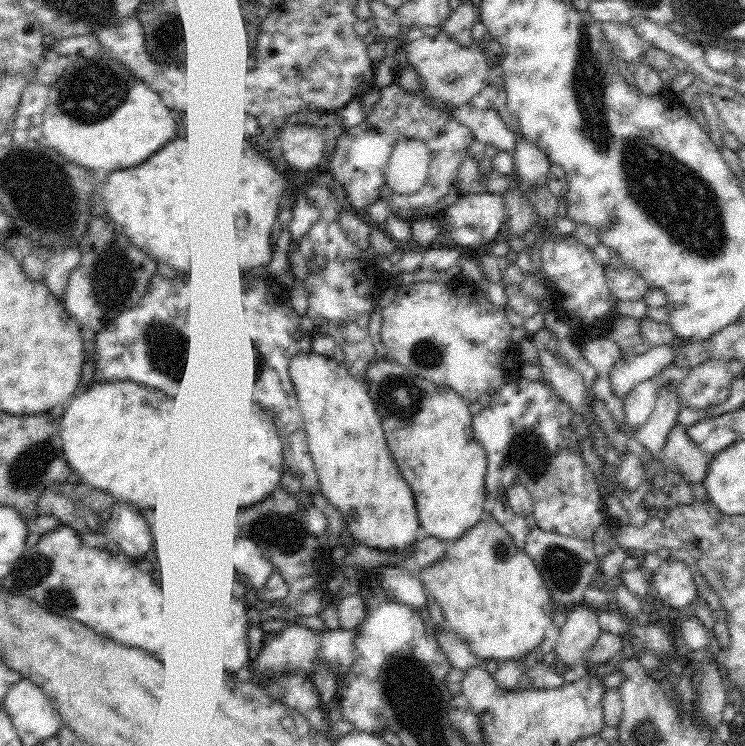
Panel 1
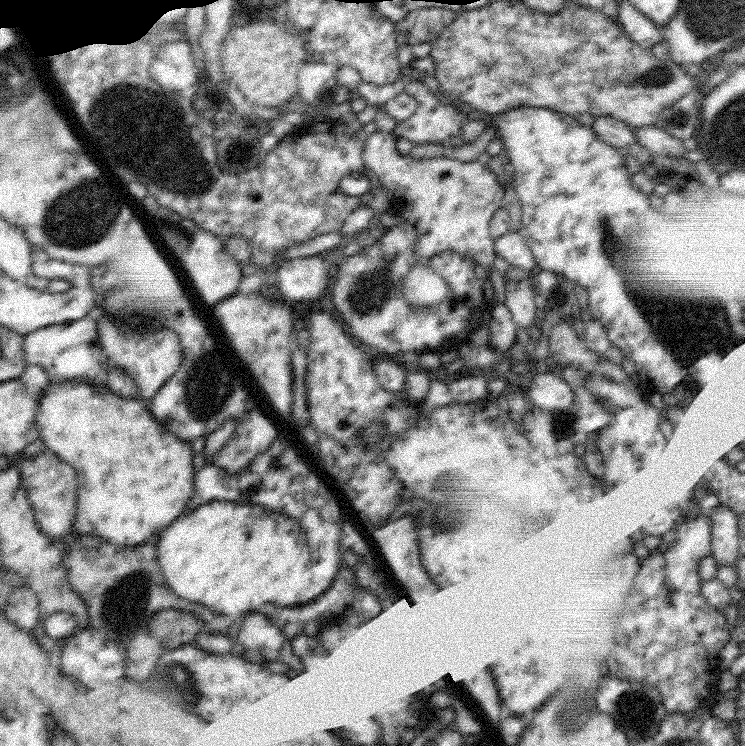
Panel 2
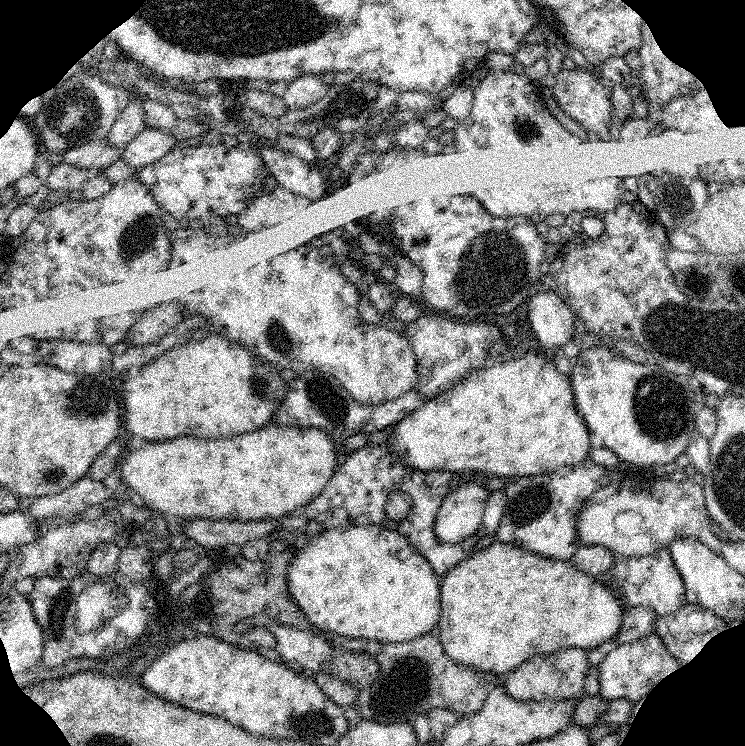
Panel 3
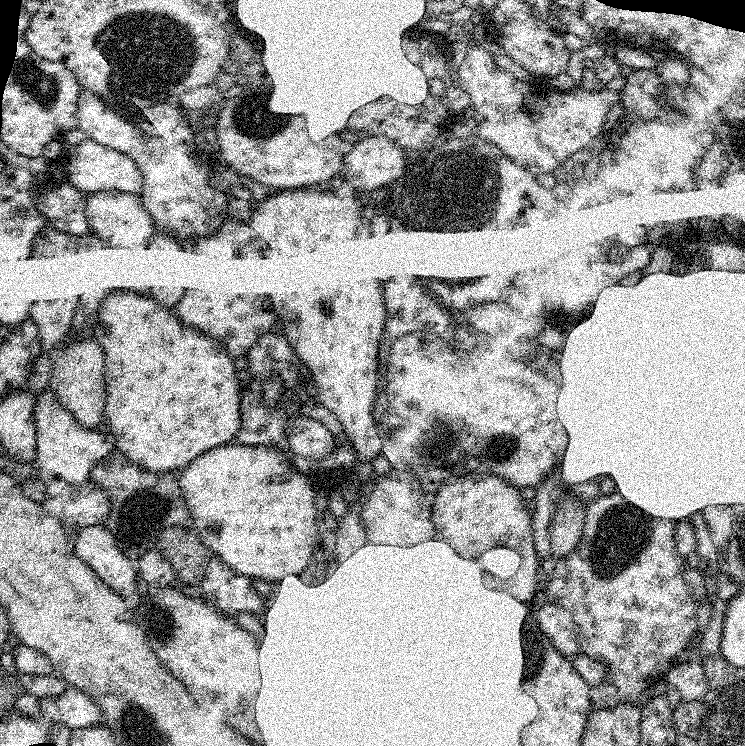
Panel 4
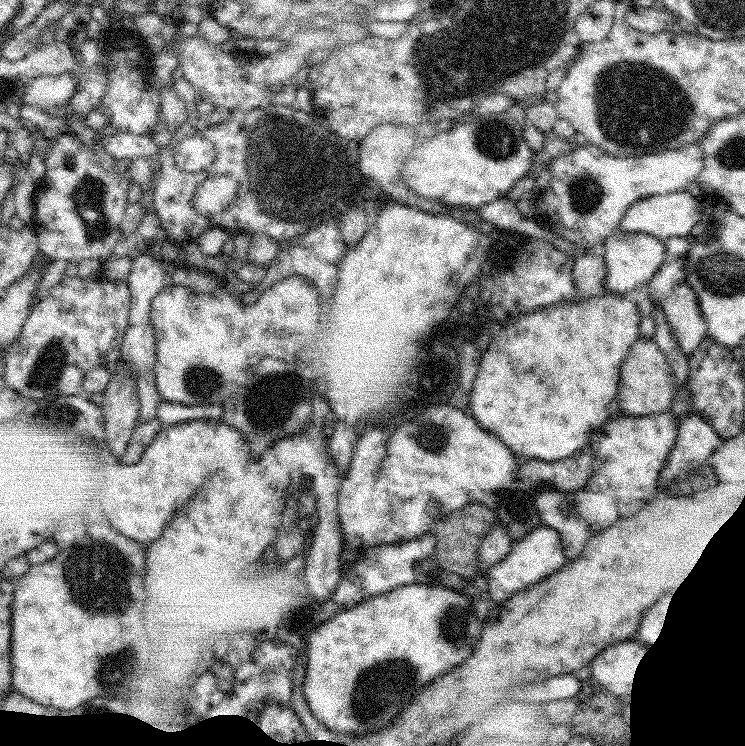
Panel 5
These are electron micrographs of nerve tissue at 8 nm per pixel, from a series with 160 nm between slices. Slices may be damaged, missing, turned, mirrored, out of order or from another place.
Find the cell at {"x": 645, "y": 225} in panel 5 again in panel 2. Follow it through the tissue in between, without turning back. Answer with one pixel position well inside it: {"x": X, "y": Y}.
{"x": 24, "y": 311}

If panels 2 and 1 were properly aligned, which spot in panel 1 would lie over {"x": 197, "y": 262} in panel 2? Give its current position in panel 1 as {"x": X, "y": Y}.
{"x": 136, "y": 123}

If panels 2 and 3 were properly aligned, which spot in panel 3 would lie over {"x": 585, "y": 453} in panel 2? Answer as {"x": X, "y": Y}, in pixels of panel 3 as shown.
{"x": 235, "y": 219}

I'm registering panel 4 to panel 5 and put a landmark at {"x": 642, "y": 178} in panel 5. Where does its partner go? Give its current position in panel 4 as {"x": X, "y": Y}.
{"x": 131, "y": 148}

